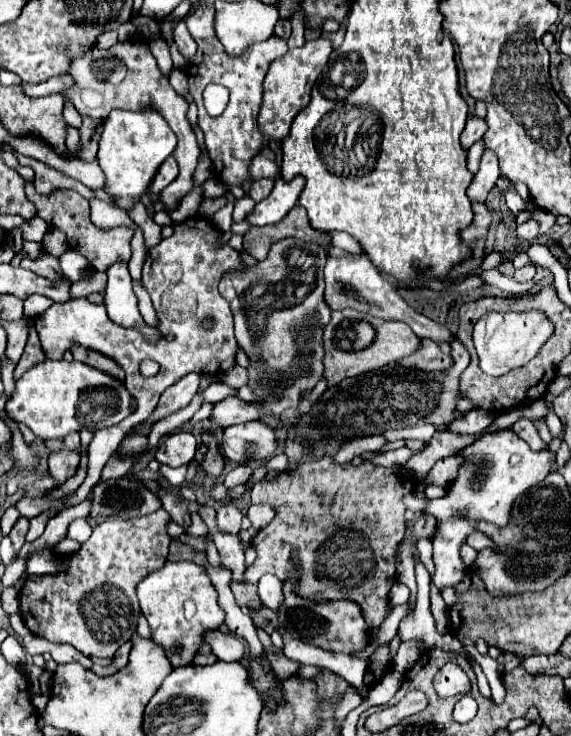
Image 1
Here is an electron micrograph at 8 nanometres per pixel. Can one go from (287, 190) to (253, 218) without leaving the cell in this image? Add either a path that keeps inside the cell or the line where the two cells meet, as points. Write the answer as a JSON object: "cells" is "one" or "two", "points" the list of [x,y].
{"cells":"one","points":[[276,205]]}

